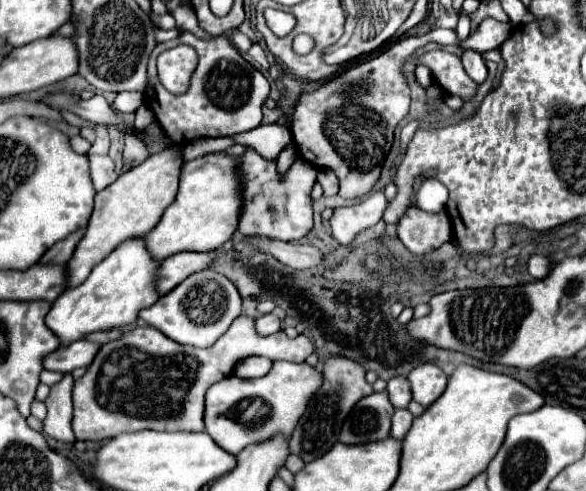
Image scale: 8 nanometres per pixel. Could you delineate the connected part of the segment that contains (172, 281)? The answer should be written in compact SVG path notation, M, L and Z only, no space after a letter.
M189 251L189 253L175 253L175 255L167 257L159 269L159 279L157 279L159 295L169 293L181 281L185 281L189 275L211 267L215 257L217 257L217 251L207 251L207 253Z

